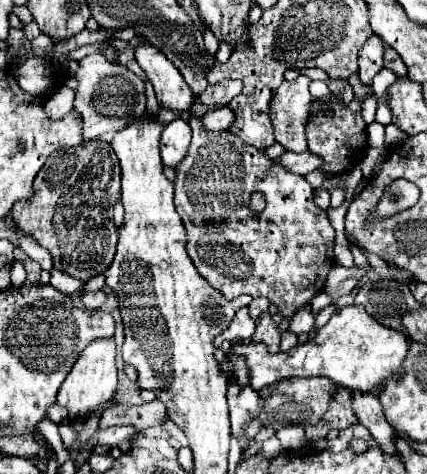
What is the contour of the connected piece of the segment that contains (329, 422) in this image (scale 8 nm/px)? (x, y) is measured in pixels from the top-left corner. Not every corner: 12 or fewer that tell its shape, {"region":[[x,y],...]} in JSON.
{"region":[[337,387],[327,413],[305,427],[307,441],[323,439],[329,429],[357,423],[351,395]]}

